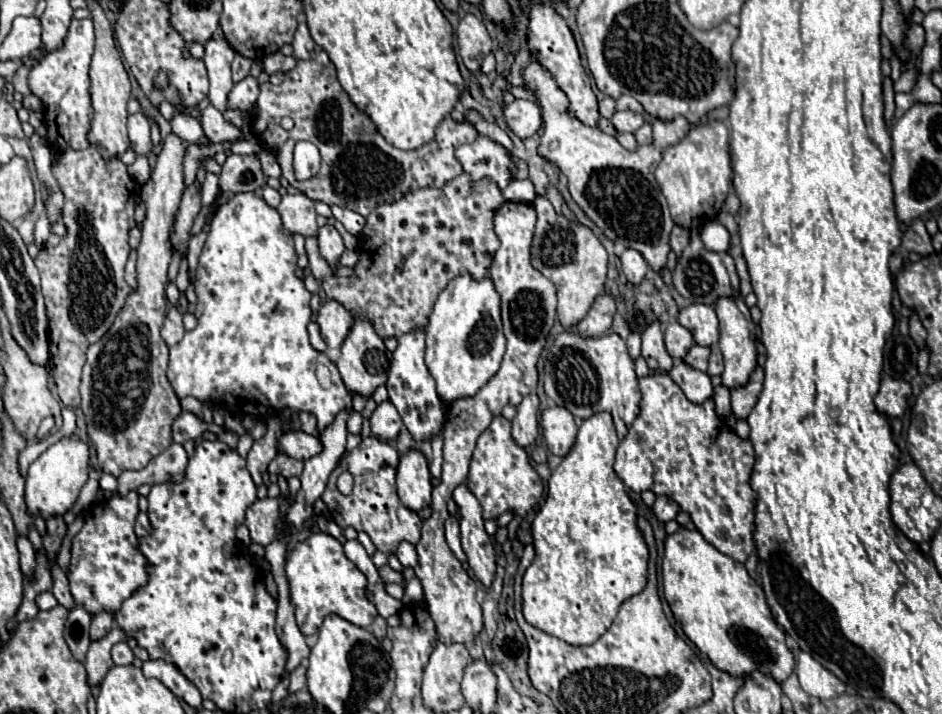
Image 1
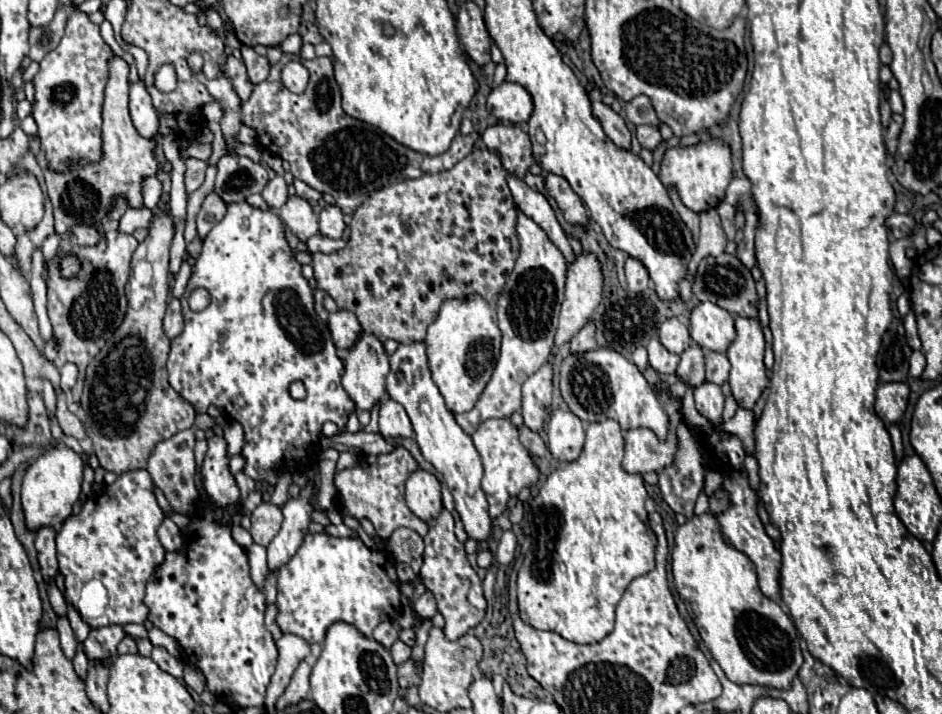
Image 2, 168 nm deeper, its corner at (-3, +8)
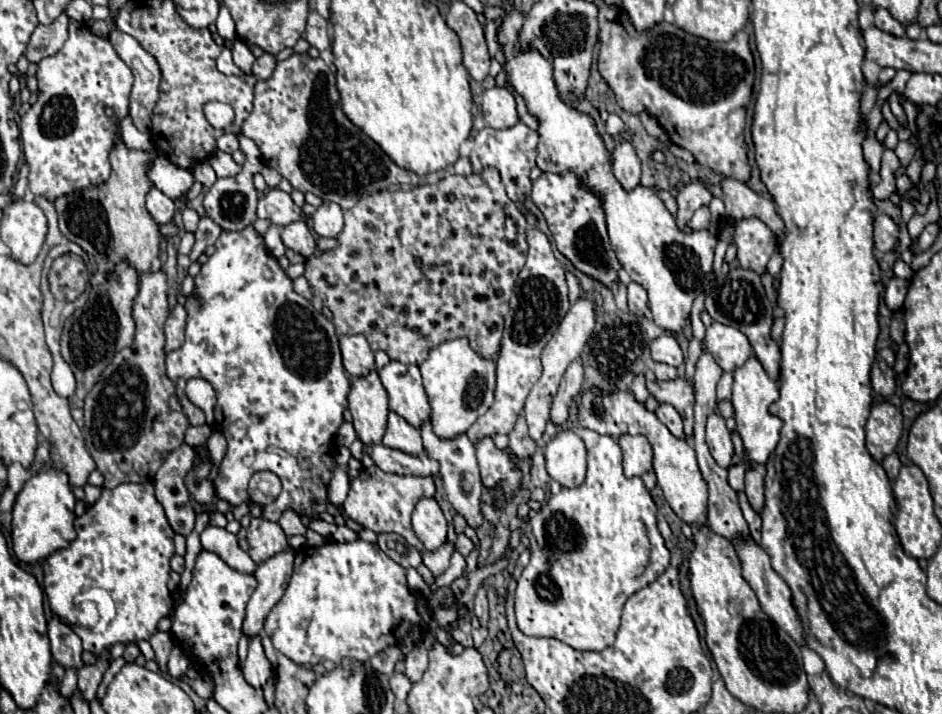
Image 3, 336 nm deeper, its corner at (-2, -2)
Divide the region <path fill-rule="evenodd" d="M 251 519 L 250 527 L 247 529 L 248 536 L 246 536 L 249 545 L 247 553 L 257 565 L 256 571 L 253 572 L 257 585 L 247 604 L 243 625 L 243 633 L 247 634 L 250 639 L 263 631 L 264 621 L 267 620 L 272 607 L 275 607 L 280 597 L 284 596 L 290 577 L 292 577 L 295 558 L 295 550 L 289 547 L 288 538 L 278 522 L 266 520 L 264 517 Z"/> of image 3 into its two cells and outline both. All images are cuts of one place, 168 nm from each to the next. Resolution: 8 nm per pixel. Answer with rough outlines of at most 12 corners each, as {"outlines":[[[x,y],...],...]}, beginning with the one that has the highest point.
{"outlines":[[[251,518],[248,555],[263,564],[289,547],[278,522]],[[295,550],[257,565],[243,633],[263,631],[292,577]]]}

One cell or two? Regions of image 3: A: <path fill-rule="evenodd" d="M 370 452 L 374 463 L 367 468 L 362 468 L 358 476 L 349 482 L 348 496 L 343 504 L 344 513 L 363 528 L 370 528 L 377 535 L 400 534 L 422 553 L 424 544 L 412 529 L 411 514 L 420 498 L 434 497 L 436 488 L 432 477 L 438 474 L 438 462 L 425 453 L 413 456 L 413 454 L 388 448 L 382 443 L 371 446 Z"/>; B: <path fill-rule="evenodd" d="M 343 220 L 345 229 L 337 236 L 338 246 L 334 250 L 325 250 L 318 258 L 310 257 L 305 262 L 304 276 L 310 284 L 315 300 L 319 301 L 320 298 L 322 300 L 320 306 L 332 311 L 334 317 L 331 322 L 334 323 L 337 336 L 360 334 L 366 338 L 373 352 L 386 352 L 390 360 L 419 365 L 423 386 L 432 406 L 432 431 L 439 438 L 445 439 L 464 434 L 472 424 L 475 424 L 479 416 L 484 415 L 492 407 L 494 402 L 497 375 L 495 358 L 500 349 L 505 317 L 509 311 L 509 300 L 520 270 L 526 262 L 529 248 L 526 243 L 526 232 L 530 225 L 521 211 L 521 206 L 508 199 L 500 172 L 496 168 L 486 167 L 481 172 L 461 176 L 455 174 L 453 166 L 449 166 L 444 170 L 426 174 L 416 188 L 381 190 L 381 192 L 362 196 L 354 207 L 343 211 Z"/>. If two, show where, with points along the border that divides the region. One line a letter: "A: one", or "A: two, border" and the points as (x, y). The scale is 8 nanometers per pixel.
A: two, border (374, 462), (383, 471), (400, 474), (429, 475), (431, 477)
B: two, border (494, 359), (479, 353), (463, 336), (446, 339), (432, 347), (418, 364)

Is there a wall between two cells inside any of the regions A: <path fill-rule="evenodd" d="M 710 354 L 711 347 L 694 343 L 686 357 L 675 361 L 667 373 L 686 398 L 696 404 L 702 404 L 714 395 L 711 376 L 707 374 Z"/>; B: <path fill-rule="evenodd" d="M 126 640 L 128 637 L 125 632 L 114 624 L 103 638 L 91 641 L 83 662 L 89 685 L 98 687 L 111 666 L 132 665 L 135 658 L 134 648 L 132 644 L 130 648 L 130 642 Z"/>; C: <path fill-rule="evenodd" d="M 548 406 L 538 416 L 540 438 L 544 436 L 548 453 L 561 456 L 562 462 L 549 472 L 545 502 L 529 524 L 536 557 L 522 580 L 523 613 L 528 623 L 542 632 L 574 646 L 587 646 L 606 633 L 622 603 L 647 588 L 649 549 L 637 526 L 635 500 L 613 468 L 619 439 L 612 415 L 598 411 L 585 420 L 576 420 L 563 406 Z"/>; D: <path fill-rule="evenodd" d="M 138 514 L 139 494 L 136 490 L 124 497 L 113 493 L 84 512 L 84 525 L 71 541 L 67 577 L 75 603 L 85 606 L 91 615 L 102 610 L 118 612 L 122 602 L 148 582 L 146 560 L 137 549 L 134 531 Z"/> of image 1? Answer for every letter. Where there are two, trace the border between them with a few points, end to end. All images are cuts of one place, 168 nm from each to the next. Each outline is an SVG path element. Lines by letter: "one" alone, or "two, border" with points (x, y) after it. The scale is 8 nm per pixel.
A: two, border (683, 361), (695, 367), (706, 373)
B: two, border (125, 641), (117, 642), (110, 650), (111, 660), (115, 664)
C: two, border (578, 420), (574, 441), (562, 457)
D: one

